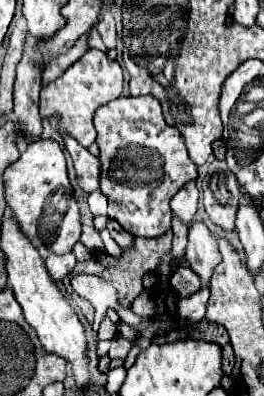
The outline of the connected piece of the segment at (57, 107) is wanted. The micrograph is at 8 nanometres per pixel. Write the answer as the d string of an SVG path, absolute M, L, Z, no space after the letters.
M88 50L78 62L74 62L62 76L52 80L50 84L42 86L40 100L38 100L39 113L42 119L58 116L58 128L64 136L76 138L82 146L90 146L96 140L96 130L92 124L92 116L96 108L114 100L122 94L122 68L116 60L110 60L100 50Z

